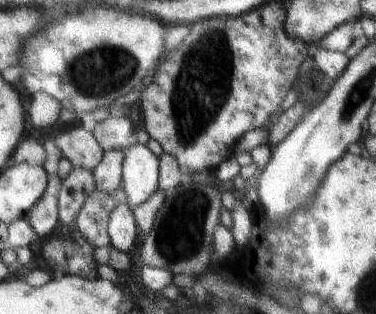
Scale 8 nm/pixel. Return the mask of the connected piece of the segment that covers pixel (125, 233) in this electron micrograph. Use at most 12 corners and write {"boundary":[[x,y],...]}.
{"boundary":[[121,199],[108,220],[112,248],[127,253],[139,232],[132,209]]}

